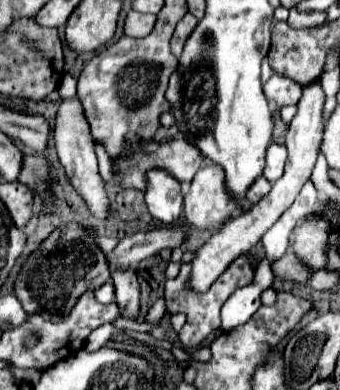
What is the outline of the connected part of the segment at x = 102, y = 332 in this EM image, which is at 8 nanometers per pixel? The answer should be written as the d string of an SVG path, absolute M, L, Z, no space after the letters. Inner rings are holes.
M112 322L106 323L91 332L85 342L84 349L89 352L96 351L102 346L106 346L113 335L122 332L122 330L115 328Z

